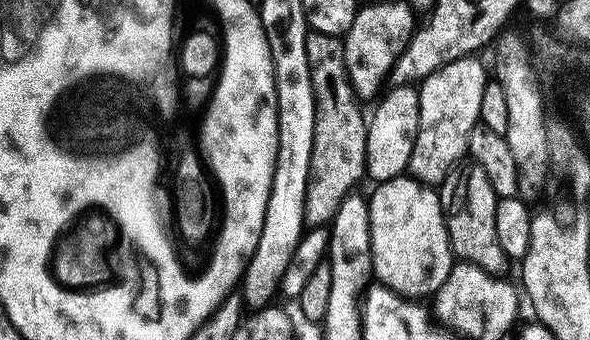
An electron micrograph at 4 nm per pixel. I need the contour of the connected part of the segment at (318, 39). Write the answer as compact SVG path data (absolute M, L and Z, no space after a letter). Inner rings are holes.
M309 31L306 38L306 58L316 109L308 185L304 198L304 223L308 226L324 226L335 218L338 206L342 206L344 199L353 195L355 188L352 187L360 179L365 179L368 125L365 113L364 116L360 113L361 105L344 73L341 37Z

